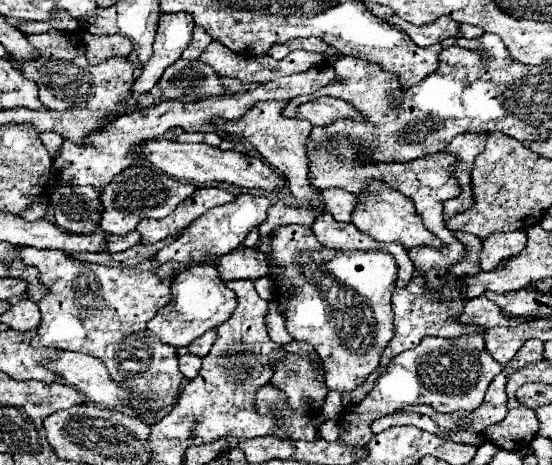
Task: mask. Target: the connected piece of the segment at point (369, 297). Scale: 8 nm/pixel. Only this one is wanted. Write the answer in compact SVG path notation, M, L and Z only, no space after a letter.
M282 226L282 230L276 230L272 234L272 258L276 264L282 266L280 272L272 270L272 280L276 286L276 294L294 288L296 298L290 300L284 318L286 318L286 330L294 340L304 340L318 352L326 382L330 390L348 392L354 390L364 378L368 378L370 372L376 370L380 354L384 352L384 346L392 338L392 308L390 308L390 296L394 292L396 282L396 262L394 256L384 250L374 252L340 252L330 250L322 246L314 232L306 226Z

